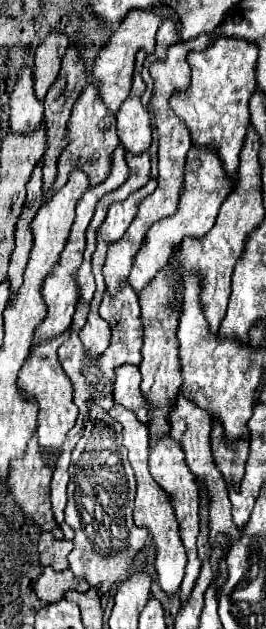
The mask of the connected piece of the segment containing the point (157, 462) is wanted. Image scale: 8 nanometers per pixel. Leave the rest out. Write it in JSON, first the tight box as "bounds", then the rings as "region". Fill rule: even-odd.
{"bounds":[149,434,201,602],"region":[[[165,434],[165,438],[159,438],[157,442],[149,444],[149,470],[151,476],[163,486],[163,490],[171,496],[173,500],[173,508],[179,520],[179,528],[181,528],[181,538],[183,544],[187,548],[187,568],[185,568],[185,578],[181,582],[181,590],[179,590],[179,598],[181,602],[185,602],[189,598],[189,590],[193,590],[193,584],[199,576],[199,568],[201,568],[201,560],[197,556],[197,536],[199,536],[199,486],[197,486],[197,478],[193,478],[193,472],[189,470],[189,466],[185,466],[185,452],[181,450],[181,446],[177,446],[177,442],[173,442],[173,438],[169,438],[169,434]]]}

